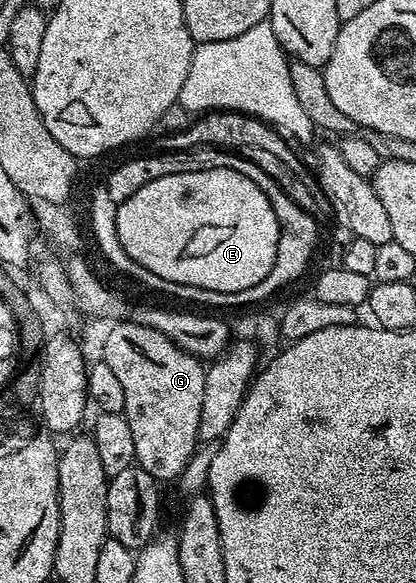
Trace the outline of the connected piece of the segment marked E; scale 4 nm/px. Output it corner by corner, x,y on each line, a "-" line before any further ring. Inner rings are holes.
196,169
152,179
121,202
116,231
128,256
165,281
211,291
256,287
272,271
278,246
278,220
272,203
240,171

